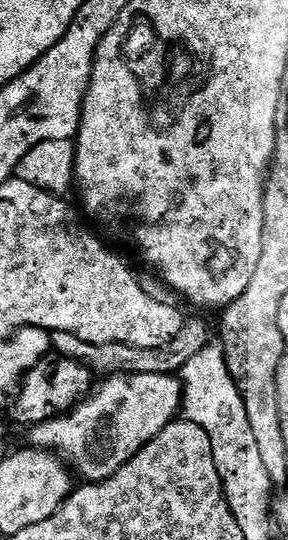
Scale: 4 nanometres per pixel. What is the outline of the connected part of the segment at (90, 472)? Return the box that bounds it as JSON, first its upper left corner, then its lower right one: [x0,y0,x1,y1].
[28,374,181,484]

